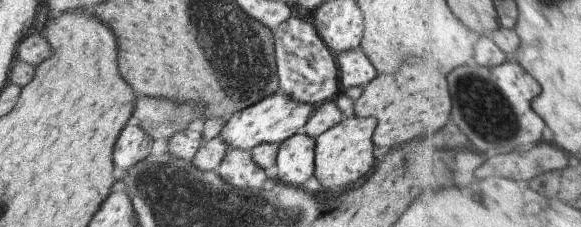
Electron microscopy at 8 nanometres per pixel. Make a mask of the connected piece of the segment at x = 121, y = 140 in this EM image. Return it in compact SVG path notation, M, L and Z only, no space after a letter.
M126 124L112 148L112 164L118 175L123 176L130 166L144 160L150 154L152 141L138 125Z

